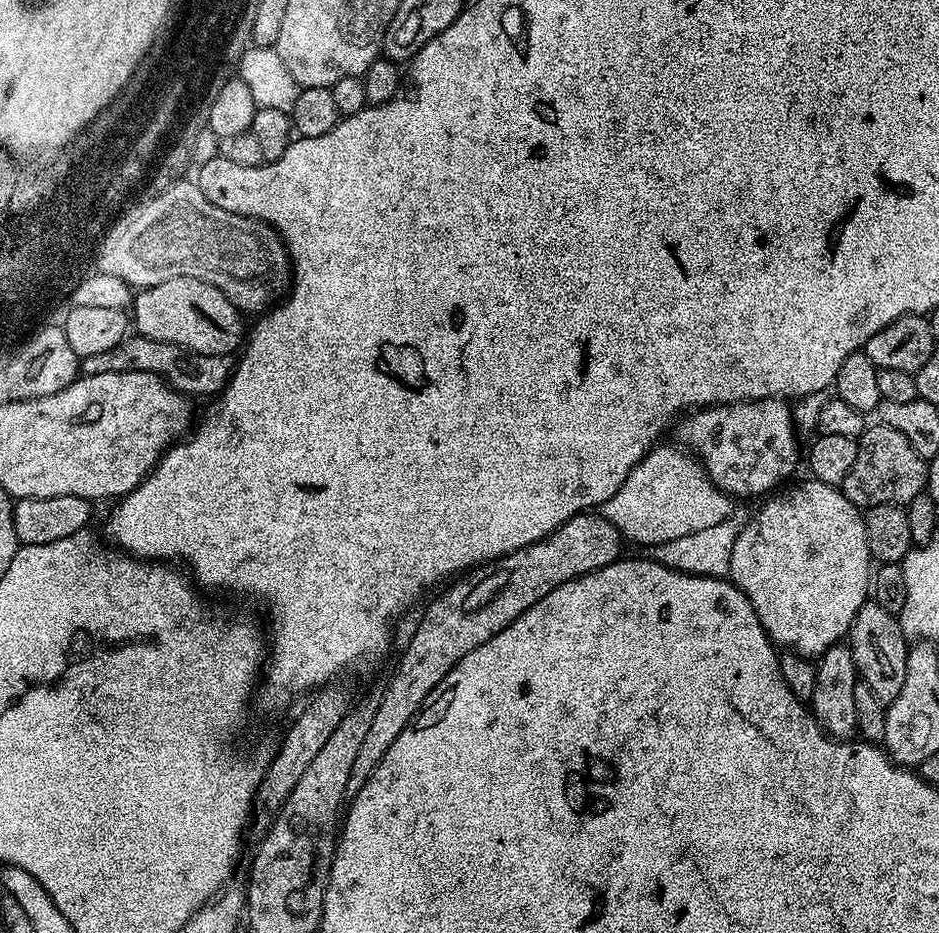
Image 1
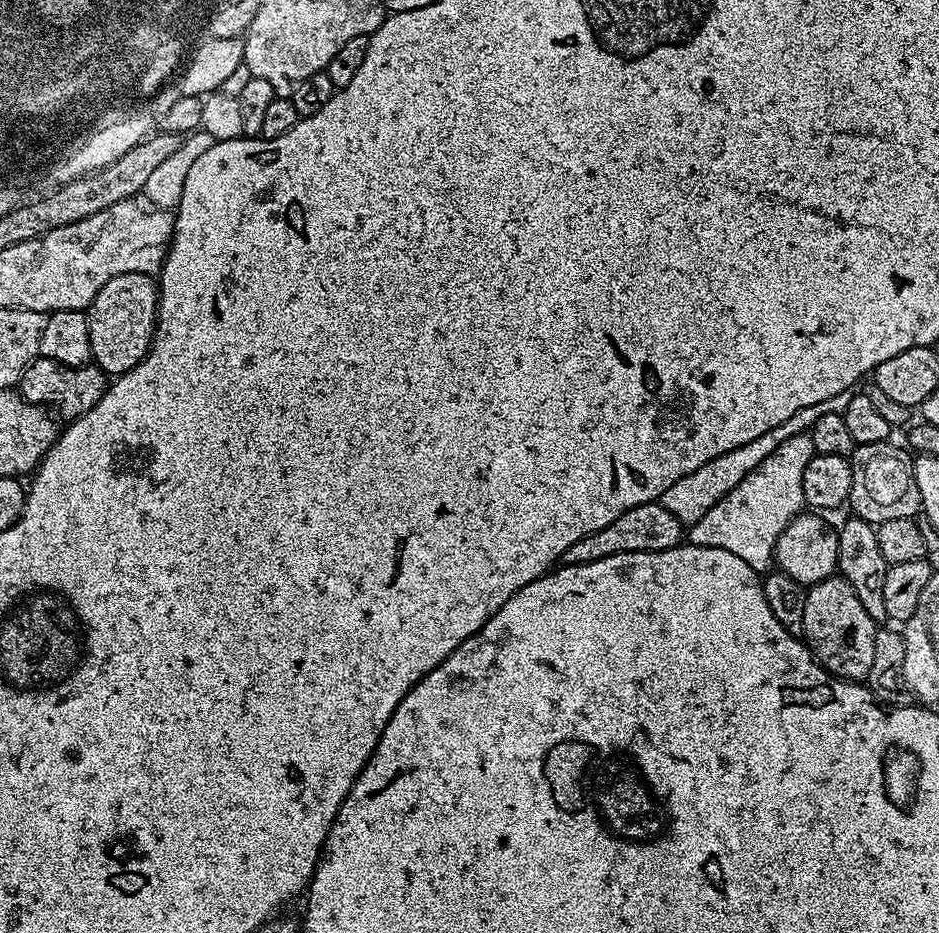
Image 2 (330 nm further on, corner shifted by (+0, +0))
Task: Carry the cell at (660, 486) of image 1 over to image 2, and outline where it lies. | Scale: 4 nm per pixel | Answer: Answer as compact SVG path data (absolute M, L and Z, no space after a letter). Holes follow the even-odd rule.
M820 408L798 410L798 414L794 414L794 418L782 422L782 426L774 426L774 430L766 430L766 434L762 434L762 438L754 438L754 442L746 442L746 446L738 446L738 450L730 450L726 454L706 462L706 466L678 478L678 482L674 482L674 486L670 486L670 490L666 490L663 494L664 508L670 510L670 514L674 514L682 524L686 526L696 524L698 518L702 518L702 514L706 514L706 510L710 510L710 506L714 506L726 494L730 494L730 490L734 490L734 486L738 486L738 482L742 482L742 478L755 472L763 460L770 458L770 454L774 454L774 450L778 450L778 446L782 446L788 438L807 433L812 424L818 422L818 418L822 418L823 412L824 410Z

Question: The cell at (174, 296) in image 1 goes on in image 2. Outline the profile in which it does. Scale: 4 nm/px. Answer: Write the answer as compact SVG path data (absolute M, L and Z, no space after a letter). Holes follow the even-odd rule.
M131 272L110 278L86 309L95 367L109 377L123 376L148 355L158 323L158 284L149 273Z

